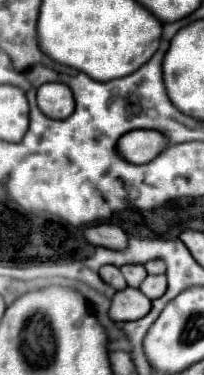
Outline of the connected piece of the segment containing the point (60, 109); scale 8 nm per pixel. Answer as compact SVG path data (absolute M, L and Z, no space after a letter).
M48 82L38 88L38 106L50 118L68 118L74 112L74 96L66 84Z

